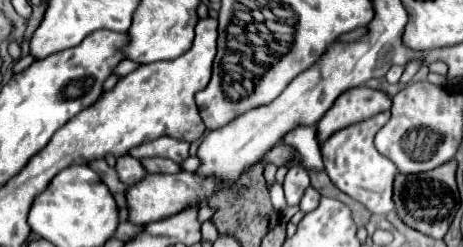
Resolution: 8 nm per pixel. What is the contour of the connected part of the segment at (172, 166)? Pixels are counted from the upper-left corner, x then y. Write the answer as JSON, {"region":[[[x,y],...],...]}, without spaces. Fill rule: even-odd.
{"region":[[[147,157],[147,159],[141,159],[143,167],[147,173],[179,173],[181,167],[177,163],[173,163],[171,159],[161,159],[161,157]]]}

